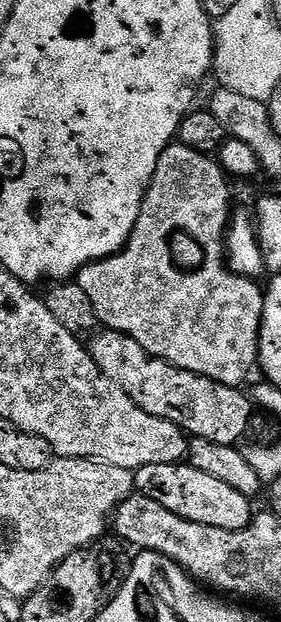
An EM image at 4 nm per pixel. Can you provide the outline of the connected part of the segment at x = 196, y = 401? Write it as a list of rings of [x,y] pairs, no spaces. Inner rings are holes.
[[[101,328],[90,338],[93,339],[88,339],[87,349],[99,372],[123,388],[123,392],[143,408],[143,412],[171,420],[186,435],[211,440],[211,444],[237,446],[240,438],[248,432],[255,407],[244,389],[175,368],[151,356],[141,345],[135,344],[131,336],[123,336],[123,332]]]

